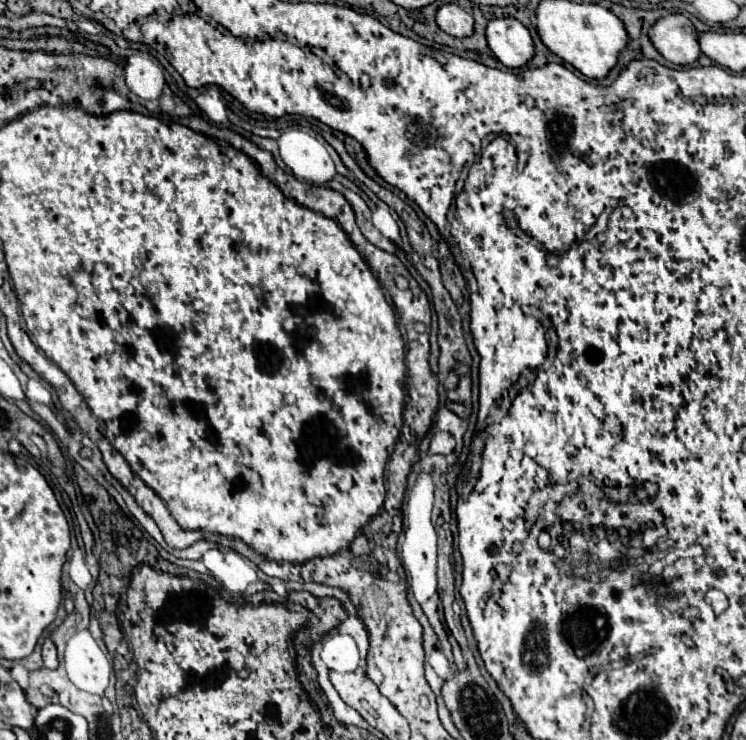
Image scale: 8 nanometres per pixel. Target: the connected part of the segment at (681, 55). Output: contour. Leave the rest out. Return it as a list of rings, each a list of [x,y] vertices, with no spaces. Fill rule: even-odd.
[[[671,13],[655,21],[649,29],[653,47],[675,65],[691,65],[701,55],[697,29],[681,13]]]

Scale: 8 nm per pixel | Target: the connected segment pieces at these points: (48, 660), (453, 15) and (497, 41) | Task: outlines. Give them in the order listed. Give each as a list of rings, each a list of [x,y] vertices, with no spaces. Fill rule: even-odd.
[[[51,639],[43,641],[41,657],[43,657],[43,663],[45,663],[47,669],[57,669],[57,665],[59,665],[59,661],[57,661],[57,649],[55,649],[55,645],[53,645]]]
[[[447,3],[447,5],[441,5],[437,9],[437,15],[435,15],[435,21],[437,25],[447,33],[447,35],[453,35],[453,37],[469,37],[473,33],[473,17],[469,13],[465,13],[459,5],[455,3]]]
[[[493,19],[487,23],[485,39],[493,55],[509,69],[523,67],[533,57],[533,39],[517,19]]]

